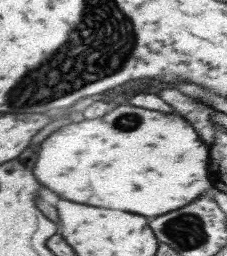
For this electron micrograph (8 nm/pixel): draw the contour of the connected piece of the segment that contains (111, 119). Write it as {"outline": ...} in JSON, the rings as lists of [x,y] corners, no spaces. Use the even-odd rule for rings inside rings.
{"outline":[[[120,105],[102,117],[52,131],[38,149],[32,175],[60,199],[154,219],[210,193],[206,163],[208,147],[182,117]],[[122,117],[134,117],[134,125],[120,125]]]}

